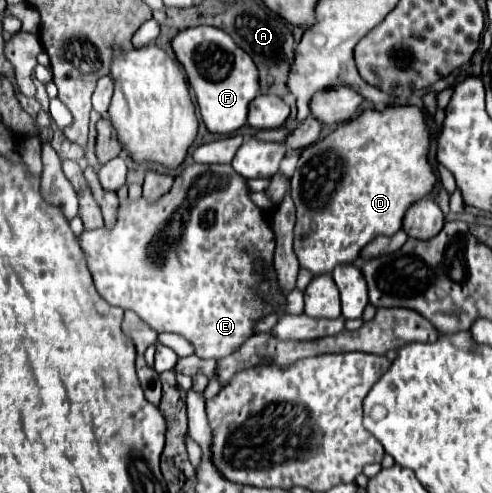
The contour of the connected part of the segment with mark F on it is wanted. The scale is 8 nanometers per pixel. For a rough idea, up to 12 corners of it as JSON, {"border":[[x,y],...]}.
{"border":[[220,28],[172,40],[214,134],[246,124],[252,58]]}

